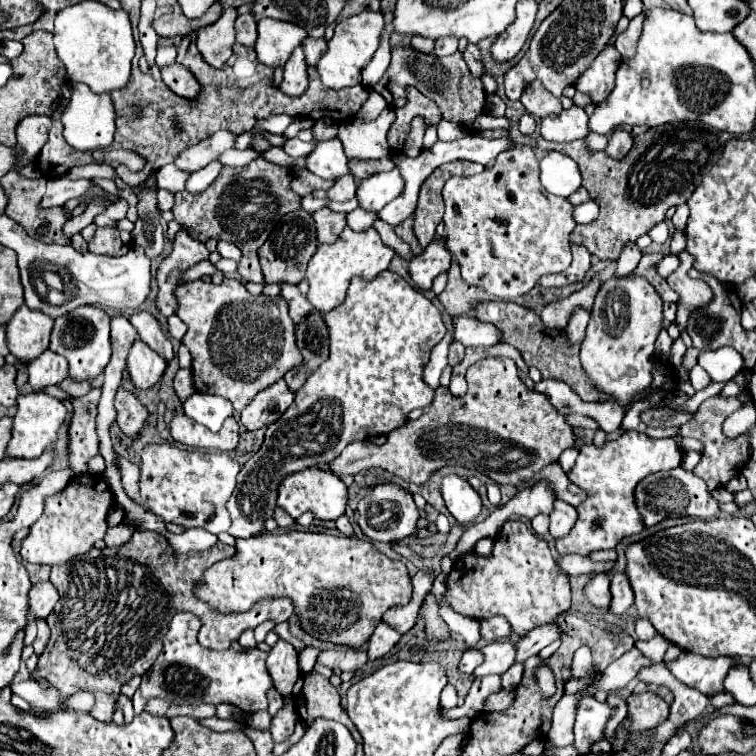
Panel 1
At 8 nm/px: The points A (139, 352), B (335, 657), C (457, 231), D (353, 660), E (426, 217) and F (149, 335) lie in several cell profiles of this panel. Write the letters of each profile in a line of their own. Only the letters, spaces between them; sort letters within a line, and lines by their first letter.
A
B D
C
E
F

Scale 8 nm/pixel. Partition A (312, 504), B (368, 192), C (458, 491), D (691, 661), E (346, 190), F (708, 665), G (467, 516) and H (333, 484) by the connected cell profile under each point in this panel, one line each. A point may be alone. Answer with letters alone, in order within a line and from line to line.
A H
B
C G
D F
E

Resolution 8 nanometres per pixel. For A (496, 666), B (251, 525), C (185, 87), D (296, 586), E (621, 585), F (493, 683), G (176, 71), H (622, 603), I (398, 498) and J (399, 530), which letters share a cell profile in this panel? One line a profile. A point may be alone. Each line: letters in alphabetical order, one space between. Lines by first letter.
A
B
C G
D
E H
F
I J

